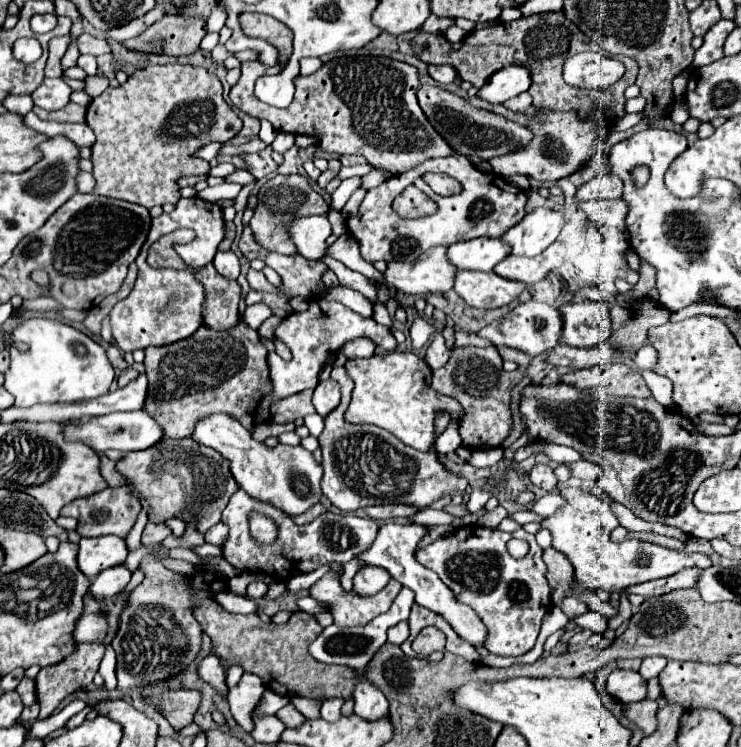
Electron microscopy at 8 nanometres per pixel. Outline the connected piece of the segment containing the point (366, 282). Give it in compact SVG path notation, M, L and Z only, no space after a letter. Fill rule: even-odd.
M326 257L324 263L336 273L340 285L346 285L350 289L356 289L362 295L366 295L370 301L376 301L376 289L374 289L374 285L370 285L370 279L366 279L364 275L348 269L344 263L340 263L340 261L332 259L332 257Z

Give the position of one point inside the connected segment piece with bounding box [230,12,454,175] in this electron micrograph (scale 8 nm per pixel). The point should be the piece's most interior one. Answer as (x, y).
(367, 105)

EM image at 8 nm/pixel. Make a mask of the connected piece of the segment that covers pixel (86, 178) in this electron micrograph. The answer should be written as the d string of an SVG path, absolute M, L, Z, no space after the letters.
M80 171L80 173L76 175L76 189L78 189L80 193L90 193L90 191L94 189L94 177L92 177L92 173Z

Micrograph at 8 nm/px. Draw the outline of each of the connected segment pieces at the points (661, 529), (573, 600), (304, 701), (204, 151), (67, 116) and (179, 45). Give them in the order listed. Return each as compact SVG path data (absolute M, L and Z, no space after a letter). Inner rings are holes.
M612 501L610 507L616 513L620 525L626 527L628 531L654 531L654 533L662 533L662 535L668 535L668 537L676 537L676 539L680 539L686 545L686 535L680 529L668 527L668 525L662 525L662 523L644 523L632 511L628 511L624 505L620 505L616 501Z
M570 595L570 597L566 597L566 601L562 601L562 605L558 605L562 611L564 611L564 615L570 619L568 623L570 623L570 627L576 627L576 623L572 623L572 619L574 617L578 617L578 615L584 615L586 611L588 611L588 607L578 599L578 597L574 597L574 595Z
M292 697L292 705L306 717L306 719L318 719L320 717L320 701L308 699L308 697Z
M208 143L206 147L198 149L196 155L202 157L202 159L206 159L206 161L210 161L210 159L214 159L220 153L220 147L222 147L222 143Z
M68 103L66 107L62 107L60 111L44 111L40 107L34 107L34 113L40 117L40 119L48 119L48 121L66 121L66 123L84 123L84 115L86 115L86 109L76 105L76 103Z
M164 15L142 35L126 41L126 47L142 53L164 53L180 57L194 53L204 35L206 19Z

